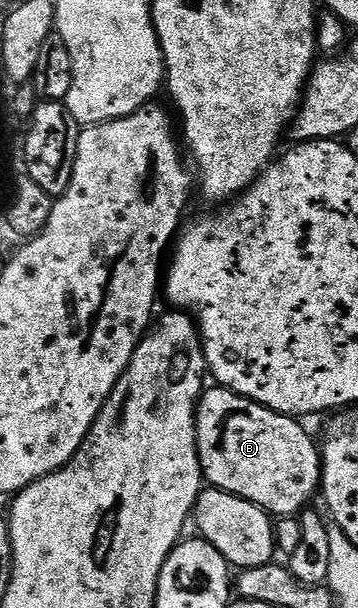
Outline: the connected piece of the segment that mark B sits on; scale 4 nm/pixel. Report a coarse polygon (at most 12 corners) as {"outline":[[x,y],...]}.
{"outline":[[203,392],[205,484],[298,517],[322,483],[305,424]]}

